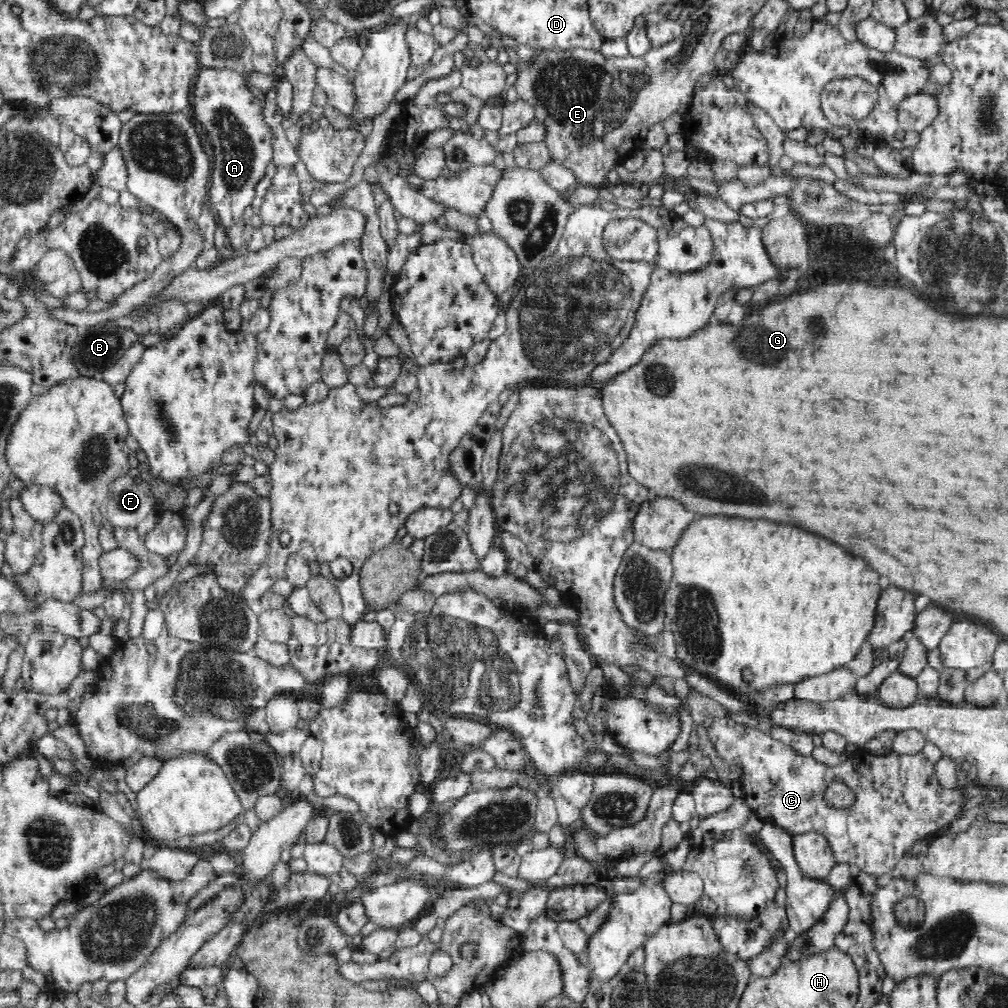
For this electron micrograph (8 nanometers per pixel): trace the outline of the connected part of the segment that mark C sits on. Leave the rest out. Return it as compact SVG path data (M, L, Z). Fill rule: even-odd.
M728 716L714 719L706 731L706 736L714 752L718 752L720 760L741 766L742 791L738 794L753 810L754 817L764 823L779 826L792 835L810 831L822 833L829 840L838 863L856 864L867 875L878 877L891 872L904 858L904 854L911 850L916 840L928 838L930 834L948 828L954 820L964 817L964 790L957 787L957 784L954 788L942 788L934 772L934 764L924 757L922 751L911 755L899 755L894 752L876 755L863 748L862 752L858 752L858 760L850 758L841 765L830 767L818 762L812 755L802 756L770 734L736 723ZM834 781L841 781L851 788L856 795L855 806L836 809L826 803L824 792Z

